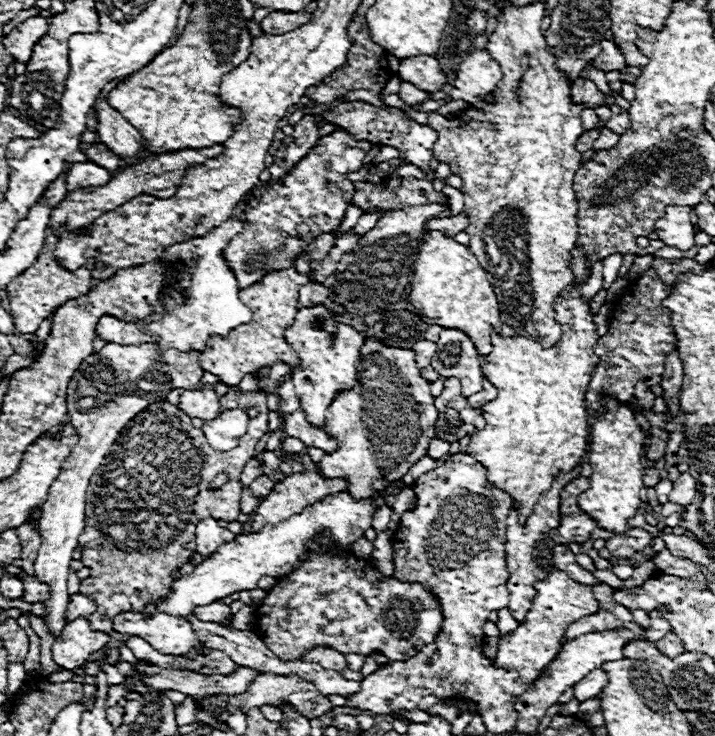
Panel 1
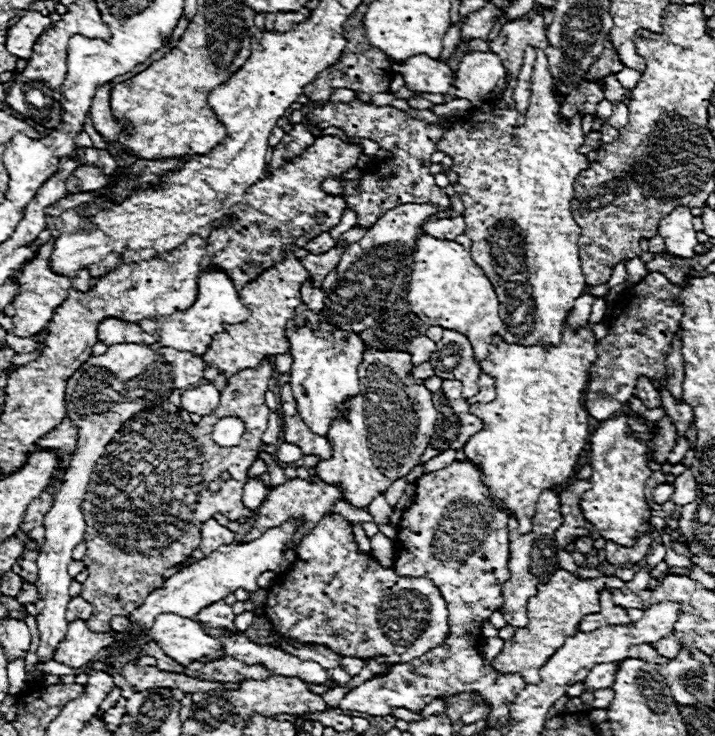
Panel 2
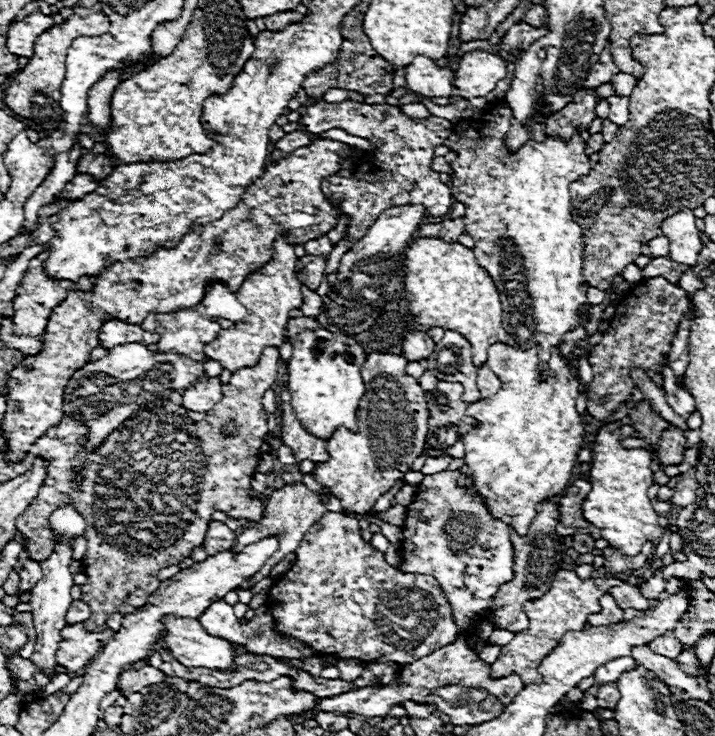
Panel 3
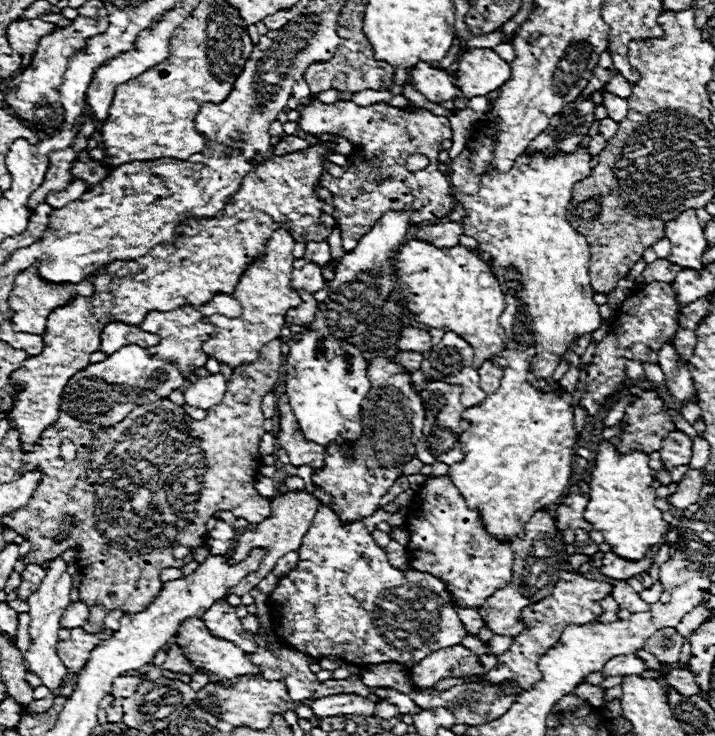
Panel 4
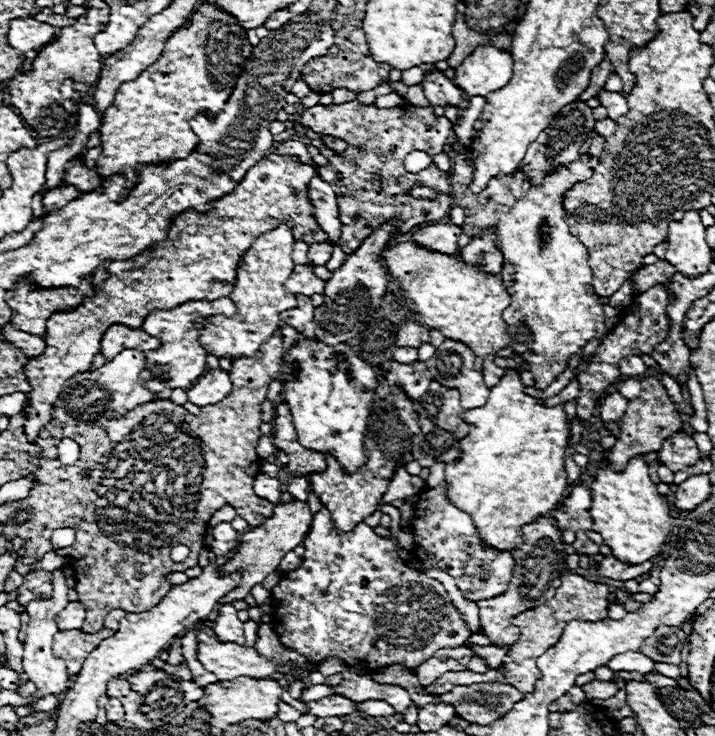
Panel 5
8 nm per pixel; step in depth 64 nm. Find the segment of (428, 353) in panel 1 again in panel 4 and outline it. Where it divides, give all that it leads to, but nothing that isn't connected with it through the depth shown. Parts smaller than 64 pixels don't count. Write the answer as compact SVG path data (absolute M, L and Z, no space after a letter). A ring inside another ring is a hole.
M406 326L406 328L400 332L398 348L400 348L400 350L414 350L414 352L430 350L430 348L432 348L430 334L428 334L426 330L420 330L420 328L414 328L414 326Z

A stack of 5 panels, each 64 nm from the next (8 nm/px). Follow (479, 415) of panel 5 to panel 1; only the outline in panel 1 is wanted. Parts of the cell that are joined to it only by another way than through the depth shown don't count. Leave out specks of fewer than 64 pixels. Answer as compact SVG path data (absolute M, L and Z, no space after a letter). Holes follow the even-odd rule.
M566 290L564 300L558 304L558 324L562 326L562 338L558 344L544 348L532 338L504 338L492 334L492 352L482 356L482 372L496 386L496 400L482 406L482 416L486 418L486 428L472 436L468 444L468 454L472 454L486 470L488 482L498 490L510 494L512 502L520 506L520 522L532 514L538 498L552 486L556 476L570 472L586 458L588 448L588 410L586 410L586 388L598 366L598 356L594 354L594 344L598 340L590 306L580 300L580 290Z

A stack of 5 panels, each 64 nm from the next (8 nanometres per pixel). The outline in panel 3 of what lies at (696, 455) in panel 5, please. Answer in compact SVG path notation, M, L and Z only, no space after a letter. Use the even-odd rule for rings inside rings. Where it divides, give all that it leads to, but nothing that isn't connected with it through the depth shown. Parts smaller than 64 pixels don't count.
M670 426L662 438L660 438L660 448L656 450L660 456L660 462L664 466L680 464L684 460L684 446L686 446L686 436L680 428Z

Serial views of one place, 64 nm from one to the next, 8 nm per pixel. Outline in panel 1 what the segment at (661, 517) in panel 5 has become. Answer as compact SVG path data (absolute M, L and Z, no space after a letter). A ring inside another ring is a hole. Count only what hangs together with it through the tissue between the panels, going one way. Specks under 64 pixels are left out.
M608 398L606 406L608 412L596 416L596 422L592 426L588 462L594 472L588 478L590 488L578 496L578 506L580 510L584 510L584 514L596 520L600 528L612 534L626 534L630 528L628 520L638 514L642 504L640 490L644 488L642 476L646 468L640 460L640 452L644 446L644 434L638 428L630 408L618 404L614 398Z

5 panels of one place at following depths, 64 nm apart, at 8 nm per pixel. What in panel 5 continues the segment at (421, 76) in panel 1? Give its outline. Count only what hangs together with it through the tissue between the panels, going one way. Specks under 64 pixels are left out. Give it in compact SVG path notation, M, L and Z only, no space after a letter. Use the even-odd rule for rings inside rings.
M438 70L424 74L422 88L432 106L460 106L464 100L464 92Z

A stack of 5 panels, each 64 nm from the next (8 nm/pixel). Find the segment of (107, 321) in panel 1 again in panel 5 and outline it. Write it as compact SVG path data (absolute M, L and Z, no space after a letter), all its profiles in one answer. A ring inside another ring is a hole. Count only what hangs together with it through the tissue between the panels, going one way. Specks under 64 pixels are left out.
M114 324L104 332L100 352L106 360L112 360L116 354L120 354L120 350L126 350L128 346L136 346L136 350L148 352L148 350L160 348L160 340L152 338L144 330L132 330L128 326Z

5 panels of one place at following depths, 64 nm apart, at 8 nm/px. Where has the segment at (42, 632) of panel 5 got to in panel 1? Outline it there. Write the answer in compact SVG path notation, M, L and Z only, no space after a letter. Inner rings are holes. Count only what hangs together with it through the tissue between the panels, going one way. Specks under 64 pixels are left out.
M108 342L100 352L90 354L76 374L72 376L66 392L68 404L68 420L76 426L78 442L72 448L70 456L62 462L58 478L52 482L48 490L48 498L42 506L40 518L40 536L42 546L36 556L34 568L36 578L48 584L50 600L44 602L46 612L42 618L46 620L50 634L60 636L66 626L66 606L68 606L68 566L72 562L72 552L78 546L78 536L84 530L84 502L86 488L100 466L100 462L108 456L110 446L116 442L120 430L146 406L164 400L166 394L174 388L192 388L200 384L204 374L200 362L200 352L178 352L178 350L160 350L156 344L140 344L140 346L122 346Z

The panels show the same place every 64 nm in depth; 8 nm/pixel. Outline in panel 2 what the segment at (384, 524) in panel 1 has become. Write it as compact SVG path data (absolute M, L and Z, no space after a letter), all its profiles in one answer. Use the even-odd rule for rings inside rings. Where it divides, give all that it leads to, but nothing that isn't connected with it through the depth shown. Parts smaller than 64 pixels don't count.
M382 494L382 496L378 496L366 510L372 514L372 518L374 518L376 524L386 524L386 522L388 522L388 516L390 516L390 512L392 512L392 506L386 502L386 496Z

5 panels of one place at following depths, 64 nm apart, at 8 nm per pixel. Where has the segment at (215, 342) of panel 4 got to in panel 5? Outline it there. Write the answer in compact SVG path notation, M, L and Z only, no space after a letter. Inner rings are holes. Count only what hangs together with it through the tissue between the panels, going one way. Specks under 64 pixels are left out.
M280 224L276 230L262 234L242 256L236 270L234 290L230 294L232 302L236 302L236 316L206 316L200 320L204 326L200 330L200 344L206 352L216 354L218 358L230 356L232 360L238 356L254 356L258 346L274 334L280 326L280 314L296 306L296 296L284 290L284 282L294 270L292 246L294 236L290 226Z

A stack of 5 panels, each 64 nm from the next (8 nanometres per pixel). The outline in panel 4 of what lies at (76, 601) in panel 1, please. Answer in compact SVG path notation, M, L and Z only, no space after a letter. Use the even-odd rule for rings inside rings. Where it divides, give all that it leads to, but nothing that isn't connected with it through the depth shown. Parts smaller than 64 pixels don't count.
M72 602L68 610L64 610L64 618L60 620L62 628L82 628L88 620L88 606L84 602Z

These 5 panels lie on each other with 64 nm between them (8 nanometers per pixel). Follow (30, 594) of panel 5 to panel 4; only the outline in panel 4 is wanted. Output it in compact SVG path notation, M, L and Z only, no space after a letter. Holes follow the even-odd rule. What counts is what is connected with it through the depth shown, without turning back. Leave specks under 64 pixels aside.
M32 564L28 566L24 572L22 572L22 586L18 588L18 600L26 602L30 594L34 594L34 590L40 586L42 578L46 576L46 572L38 566L38 564Z

